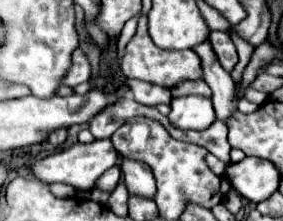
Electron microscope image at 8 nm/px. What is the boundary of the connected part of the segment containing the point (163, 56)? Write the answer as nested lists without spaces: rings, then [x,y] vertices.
[[[141,17],[139,25],[137,25],[137,33],[131,37],[131,41],[125,47],[125,55],[121,61],[121,71],[125,77],[129,79],[141,79],[141,81],[149,81],[155,85],[163,85],[163,87],[173,87],[175,83],[183,81],[183,79],[199,79],[201,77],[201,65],[199,65],[199,57],[191,51],[173,51],[173,49],[159,49],[147,33],[147,19]]]

